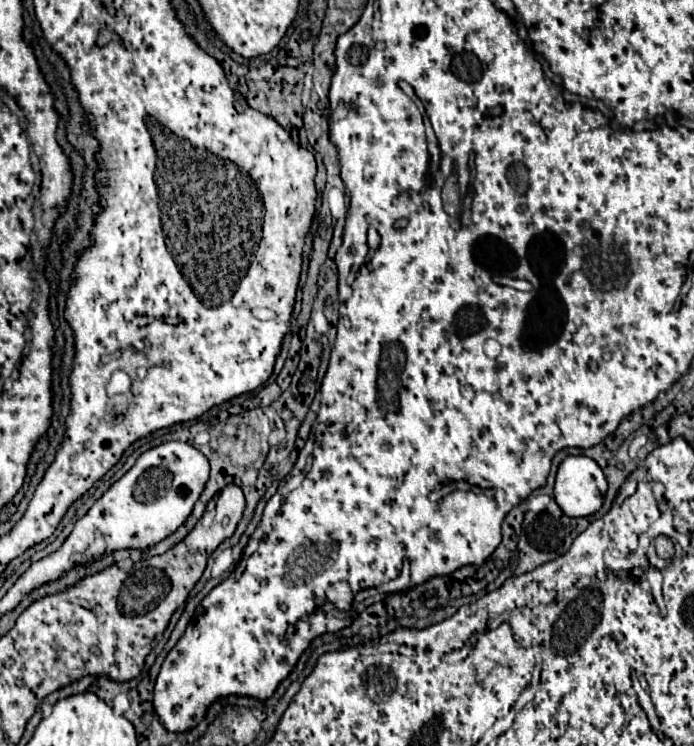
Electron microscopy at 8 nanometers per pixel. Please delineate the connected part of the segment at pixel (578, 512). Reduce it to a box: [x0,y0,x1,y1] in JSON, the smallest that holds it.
[554,455,606,517]

